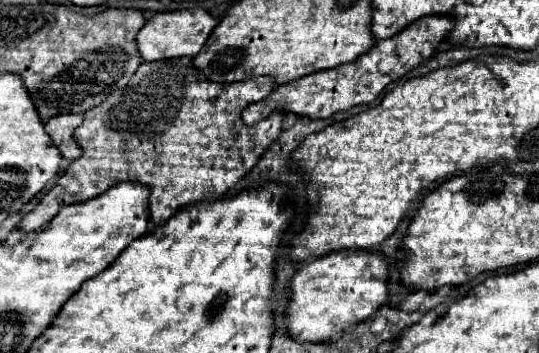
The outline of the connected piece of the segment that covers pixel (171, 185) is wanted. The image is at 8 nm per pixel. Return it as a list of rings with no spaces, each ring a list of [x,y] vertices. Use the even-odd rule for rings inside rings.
[[[189,56],[141,64],[125,90],[109,94],[101,106],[95,106],[83,114],[83,124],[73,134],[83,150],[81,158],[67,166],[57,184],[47,190],[41,202],[17,224],[17,230],[35,232],[43,228],[43,224],[47,224],[61,206],[95,198],[119,182],[139,182],[151,190],[149,220],[153,224],[165,224],[181,208],[221,198],[257,164],[265,148],[281,134],[281,122],[285,116],[283,112],[273,112],[255,126],[243,124],[241,112],[251,102],[263,100],[257,96],[257,92],[257,78],[235,84],[217,84],[205,78],[197,78],[197,70],[191,66]]]

